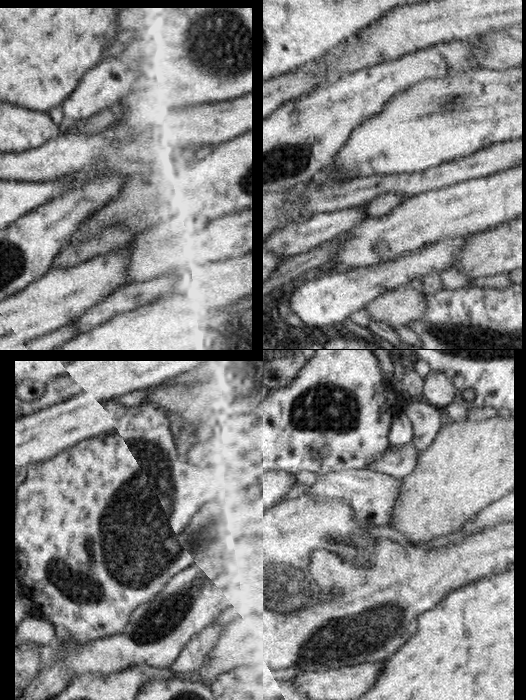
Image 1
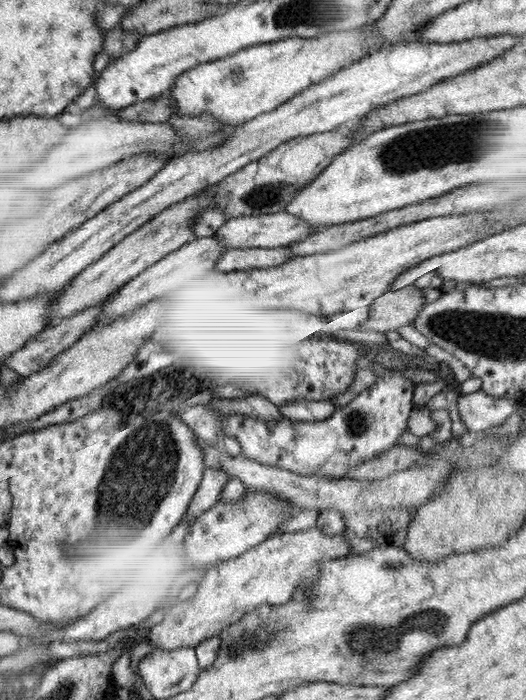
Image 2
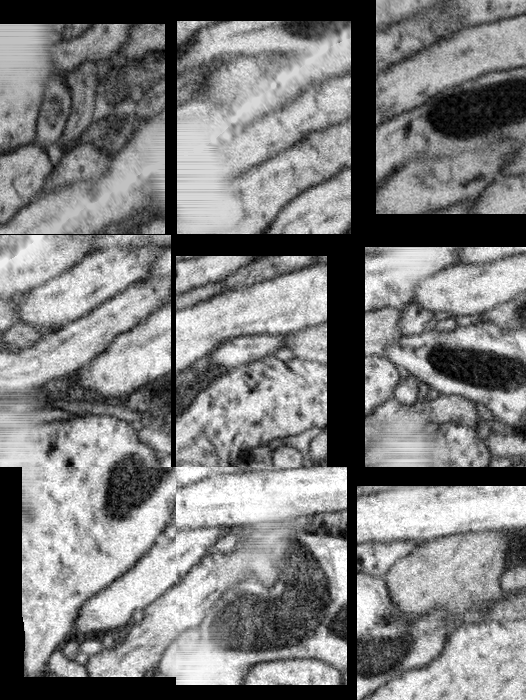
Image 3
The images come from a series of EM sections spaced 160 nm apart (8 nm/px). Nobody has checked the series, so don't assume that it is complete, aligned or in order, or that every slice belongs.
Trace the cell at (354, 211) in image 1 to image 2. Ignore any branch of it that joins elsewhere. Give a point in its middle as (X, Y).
(231, 260)

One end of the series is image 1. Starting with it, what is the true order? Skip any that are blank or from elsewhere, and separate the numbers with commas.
1, 2, 3

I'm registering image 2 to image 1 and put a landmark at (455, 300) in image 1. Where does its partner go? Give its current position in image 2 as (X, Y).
(485, 297)

